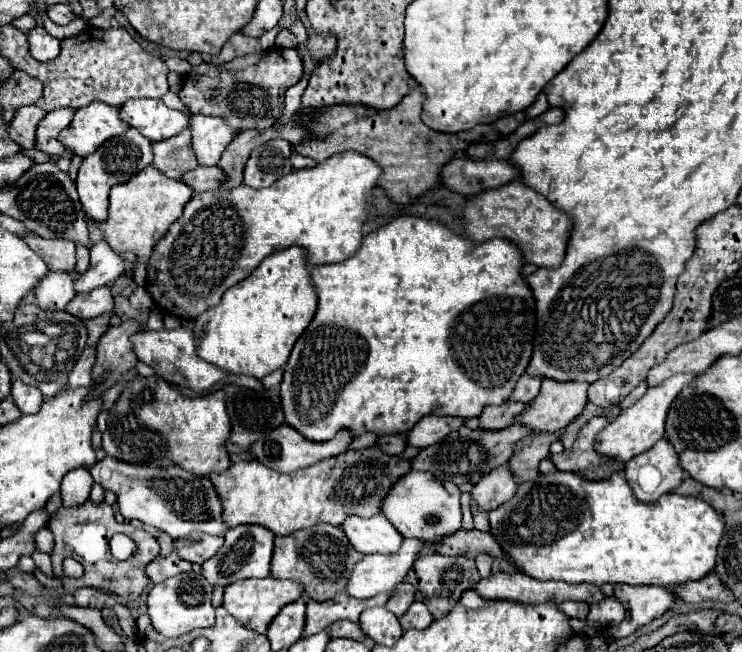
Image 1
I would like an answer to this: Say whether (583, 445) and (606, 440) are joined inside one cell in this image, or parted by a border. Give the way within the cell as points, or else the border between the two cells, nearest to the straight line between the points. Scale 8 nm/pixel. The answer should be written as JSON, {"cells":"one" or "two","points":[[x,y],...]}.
{"cells":"two","points":[[609,421],[606,428],[598,432],[598,435],[595,437],[596,452],[600,456],[610,457],[612,460],[617,460],[620,464],[625,465]]}

